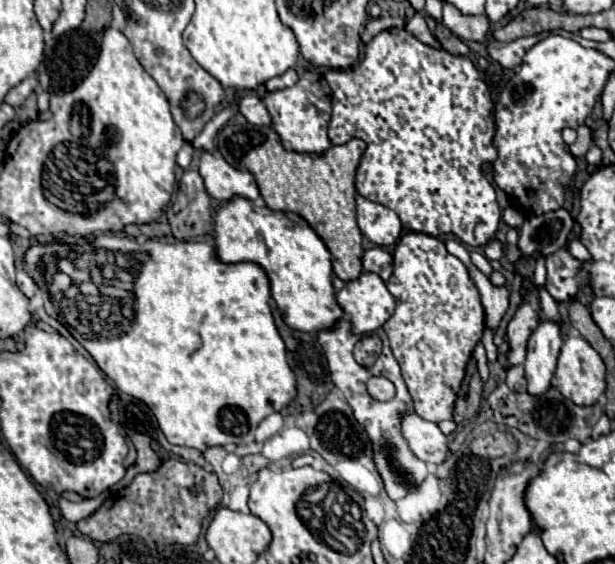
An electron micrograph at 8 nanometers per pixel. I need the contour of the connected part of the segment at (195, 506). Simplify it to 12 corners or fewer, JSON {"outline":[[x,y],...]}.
{"outline":[[168,458],[78,530],[196,544],[222,502],[214,472]]}

